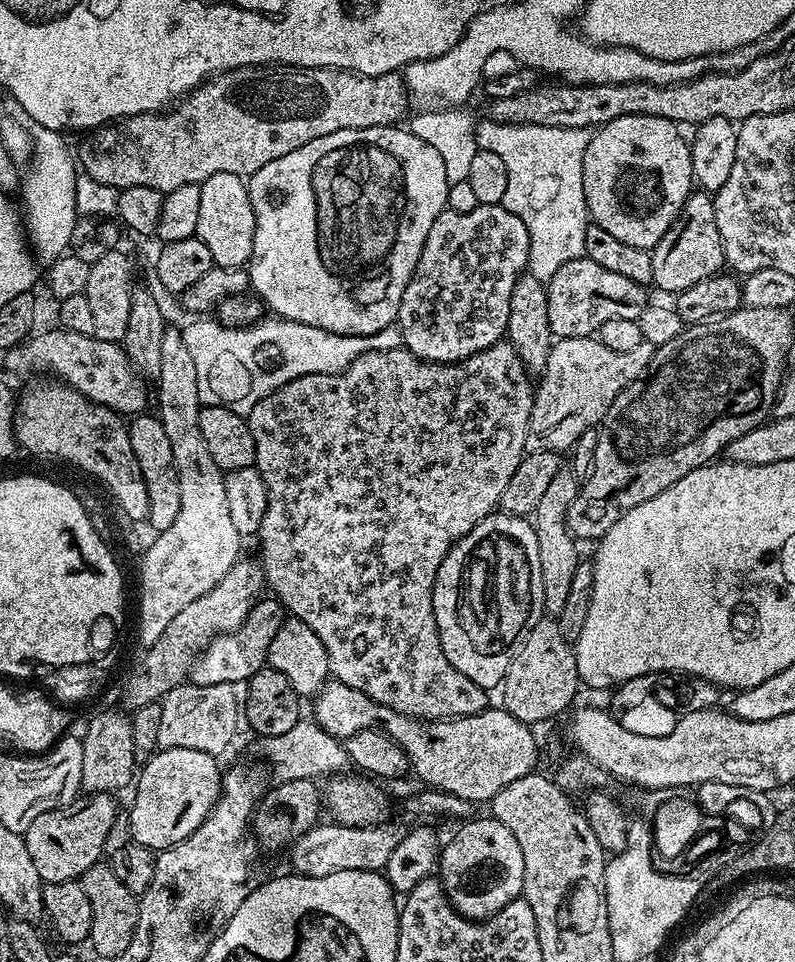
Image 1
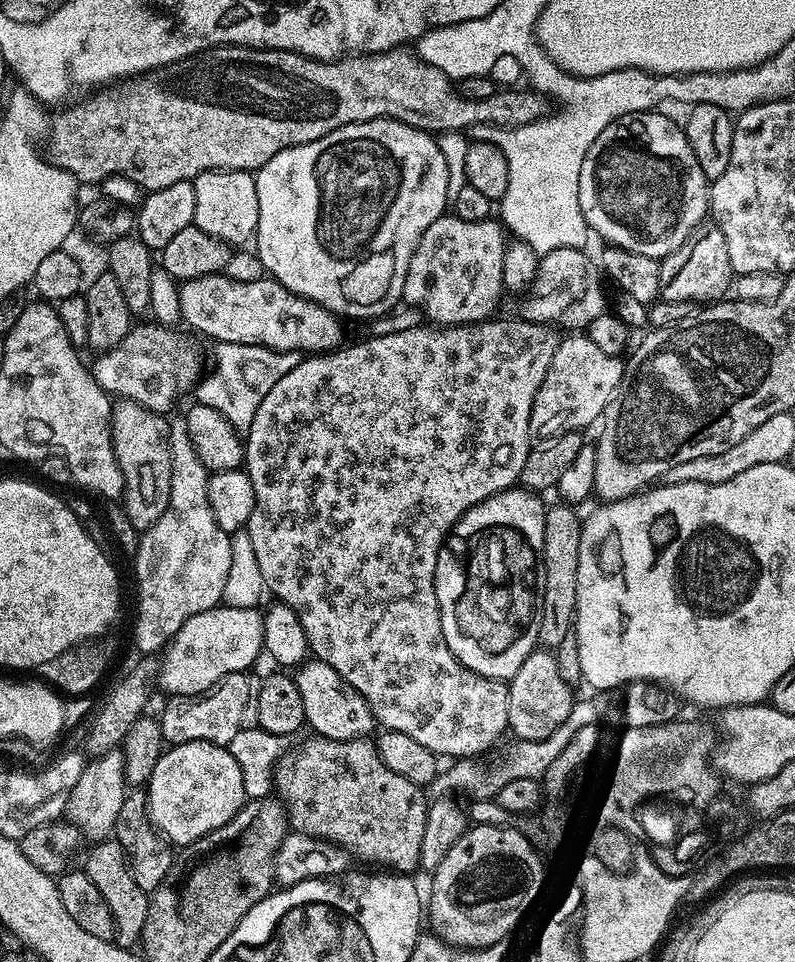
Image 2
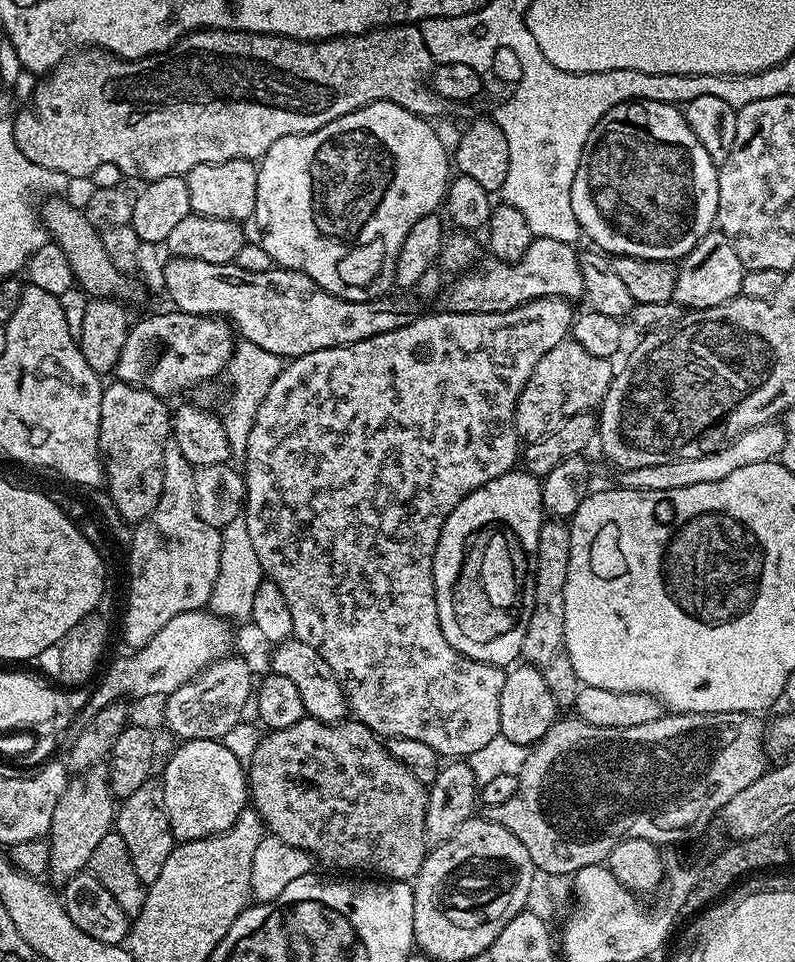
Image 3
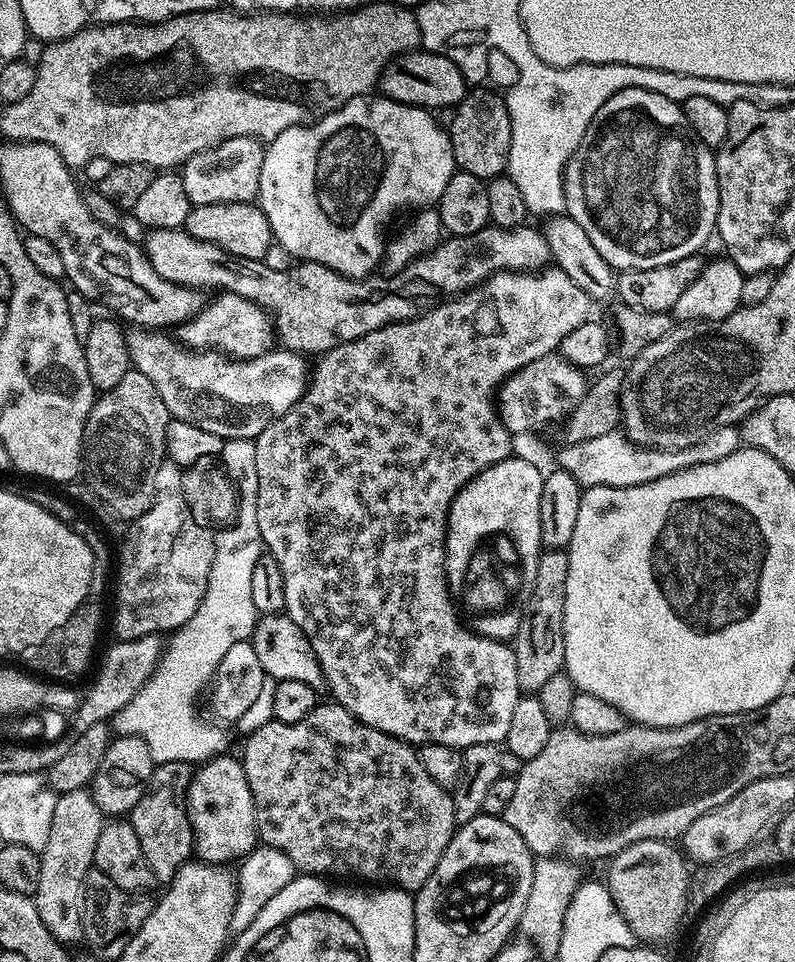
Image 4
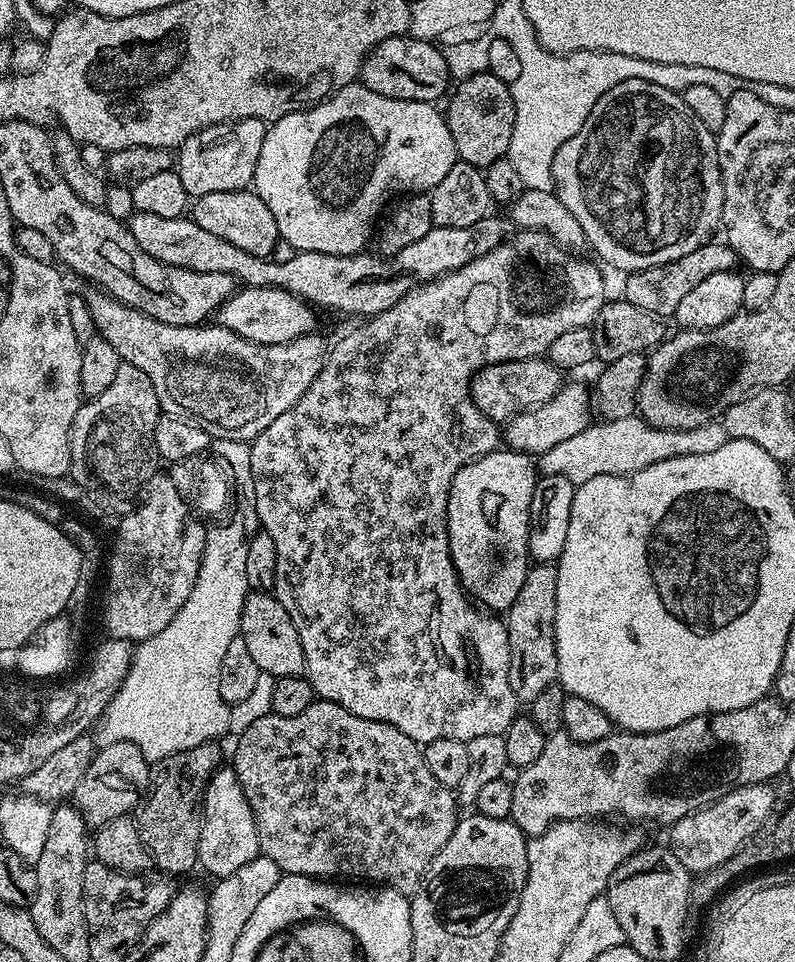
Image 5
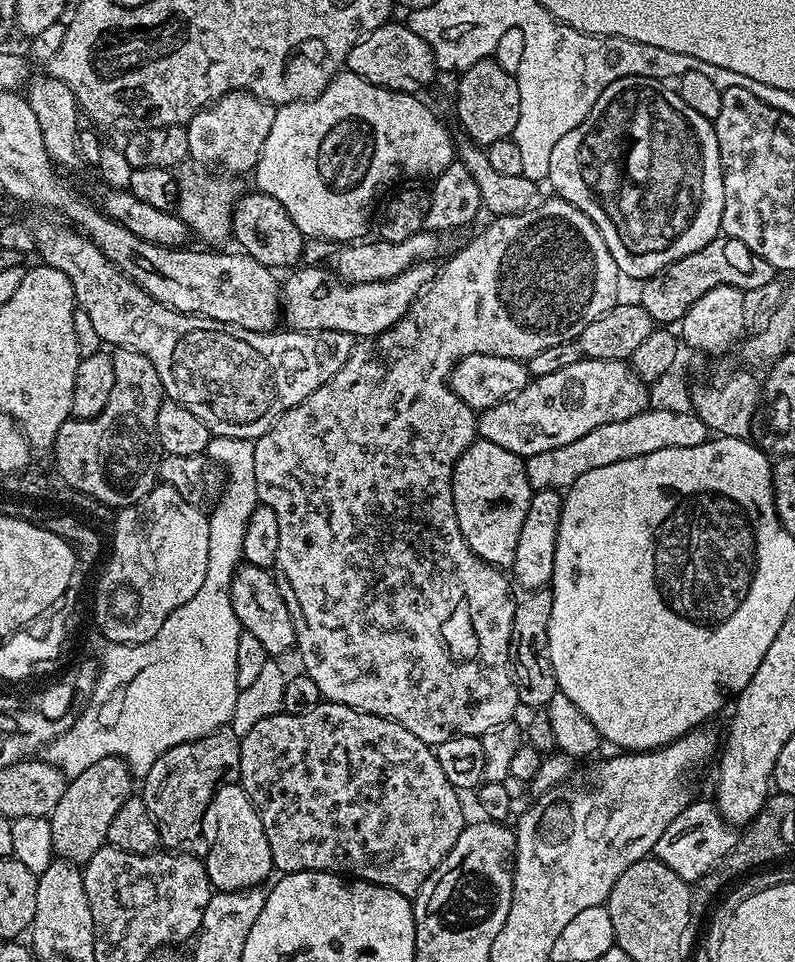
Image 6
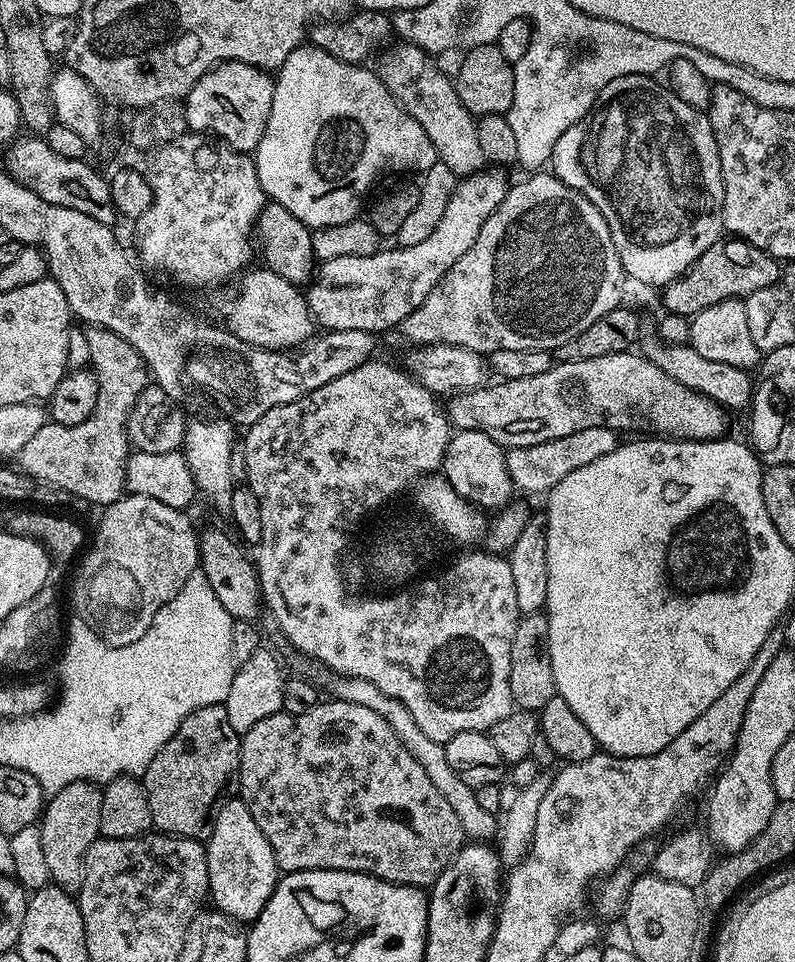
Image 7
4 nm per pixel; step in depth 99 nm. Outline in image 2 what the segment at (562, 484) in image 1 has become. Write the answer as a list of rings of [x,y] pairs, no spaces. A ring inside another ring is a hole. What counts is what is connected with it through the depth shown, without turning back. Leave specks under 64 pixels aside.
[[[557,503],[544,514],[539,566],[542,587],[538,592],[538,640],[548,650],[555,650],[566,630],[573,628],[578,594],[578,542],[582,520],[579,515],[576,517],[577,509],[571,503]]]

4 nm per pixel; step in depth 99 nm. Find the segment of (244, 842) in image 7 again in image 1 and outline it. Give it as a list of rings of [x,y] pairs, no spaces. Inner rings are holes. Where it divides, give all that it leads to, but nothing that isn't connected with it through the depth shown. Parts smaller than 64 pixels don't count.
[[[162,748],[147,757],[134,780],[136,797],[128,812],[131,839],[143,848],[163,850],[190,838],[220,797],[222,768],[216,764],[217,757],[202,750]]]

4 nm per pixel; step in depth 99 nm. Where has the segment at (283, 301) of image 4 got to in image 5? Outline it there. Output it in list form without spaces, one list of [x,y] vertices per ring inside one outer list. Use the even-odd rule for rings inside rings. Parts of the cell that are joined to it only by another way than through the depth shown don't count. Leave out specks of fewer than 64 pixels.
[[[134,211],[127,225],[138,246],[142,246],[142,250],[146,250],[150,258],[168,266],[189,268],[195,272],[230,274],[235,276],[241,285],[250,288],[281,288],[284,292],[299,296],[317,309],[329,308],[332,312],[345,312],[348,316],[367,318],[382,314],[382,310],[394,306],[416,285],[436,280],[448,272],[456,272],[467,263],[494,251],[510,236],[509,221],[496,215],[490,214],[482,218],[482,222],[474,222],[474,226],[433,226],[430,234],[418,238],[418,242],[410,242],[406,250],[398,250],[398,254],[387,258],[379,254],[335,256],[317,252],[296,252],[281,264],[276,258],[268,259],[246,254],[246,250],[238,250],[238,246],[226,242],[226,238],[218,238],[218,234],[202,230],[202,226],[198,226],[198,222],[194,222],[187,215],[161,218],[158,214]]]

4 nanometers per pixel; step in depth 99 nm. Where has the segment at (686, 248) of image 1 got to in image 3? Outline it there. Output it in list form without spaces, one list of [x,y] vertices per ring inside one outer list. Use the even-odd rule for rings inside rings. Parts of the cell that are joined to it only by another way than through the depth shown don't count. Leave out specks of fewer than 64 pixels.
[[[719,230],[710,231],[679,261],[672,299],[686,310],[722,306],[740,295],[745,271],[730,238]]]

